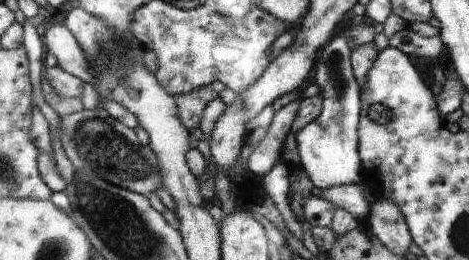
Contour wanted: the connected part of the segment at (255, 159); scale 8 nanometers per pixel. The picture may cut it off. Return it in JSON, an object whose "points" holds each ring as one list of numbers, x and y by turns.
{"points":[[297,94,294,101,282,107,274,115,266,136,263,138,260,146,254,149,254,153,249,158,249,170,253,173,266,176,281,158,281,148,291,131,294,119,296,119,301,98]]}

